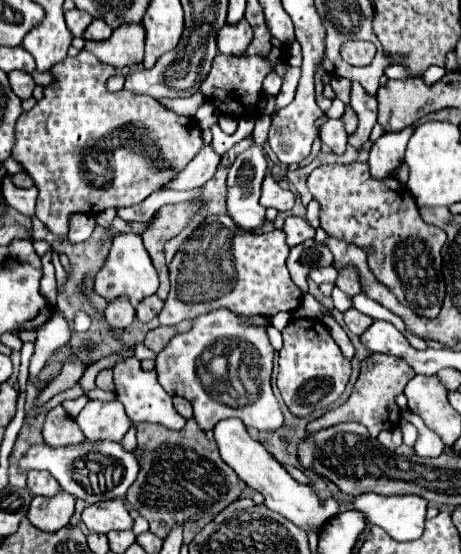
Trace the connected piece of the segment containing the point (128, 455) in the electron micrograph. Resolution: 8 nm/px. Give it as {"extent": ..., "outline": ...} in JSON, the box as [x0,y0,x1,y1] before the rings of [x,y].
{"extent":[21,442,139,504],"outline":[[[81,442],[75,446],[49,448],[47,444],[31,446],[21,458],[21,470],[49,470],[61,488],[87,504],[111,498],[123,498],[139,474],[139,460],[135,452],[125,450],[119,442]]]}

